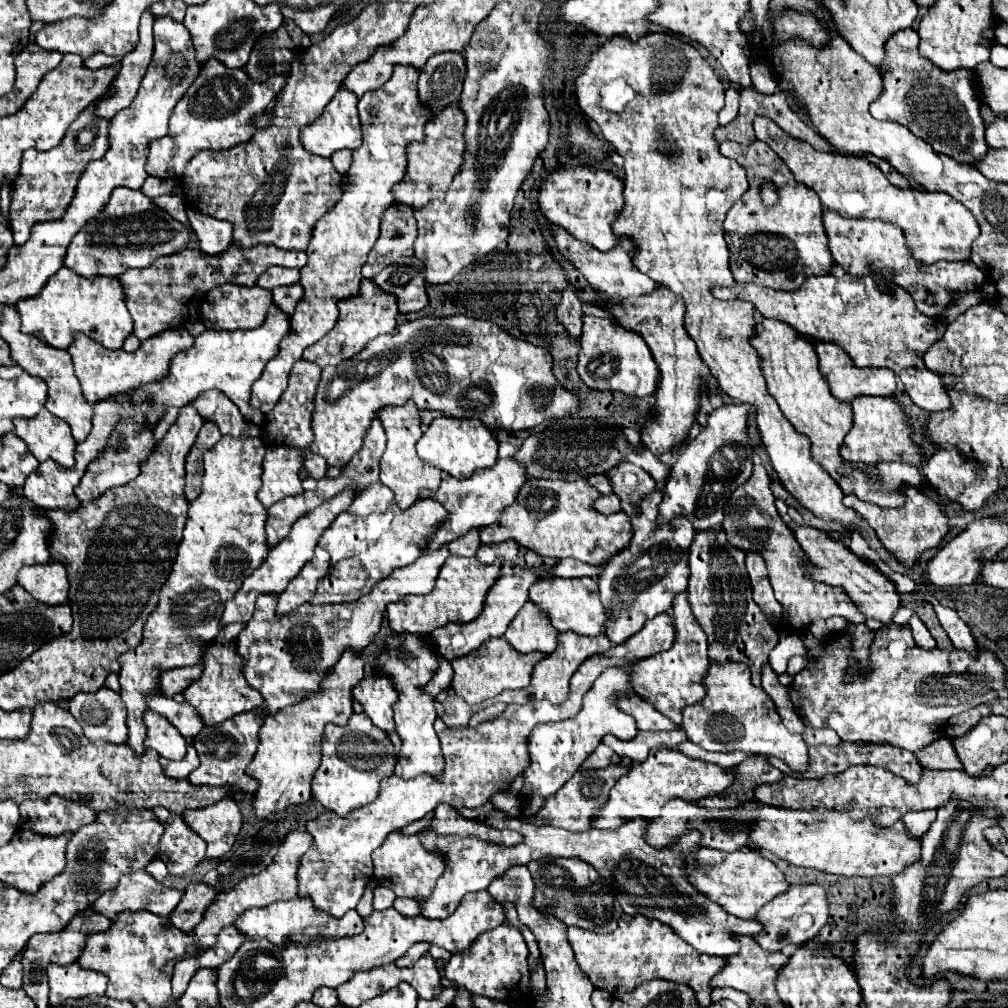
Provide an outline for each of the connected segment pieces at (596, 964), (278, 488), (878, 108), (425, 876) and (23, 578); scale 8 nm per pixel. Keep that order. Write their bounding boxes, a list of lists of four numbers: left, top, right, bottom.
[[568,915,728,1005],[258,447,302,507],[872,29,988,165],[372,829,446,901],[16,561,68,605]]

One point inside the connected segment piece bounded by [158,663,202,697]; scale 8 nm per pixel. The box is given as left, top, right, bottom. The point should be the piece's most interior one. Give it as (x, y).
(171, 682)

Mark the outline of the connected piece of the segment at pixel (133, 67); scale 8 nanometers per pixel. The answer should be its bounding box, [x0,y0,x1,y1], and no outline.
[96,9,154,119]

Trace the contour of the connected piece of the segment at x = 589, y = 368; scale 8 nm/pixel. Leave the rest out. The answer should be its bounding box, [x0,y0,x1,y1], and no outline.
[578,317,660,397]

